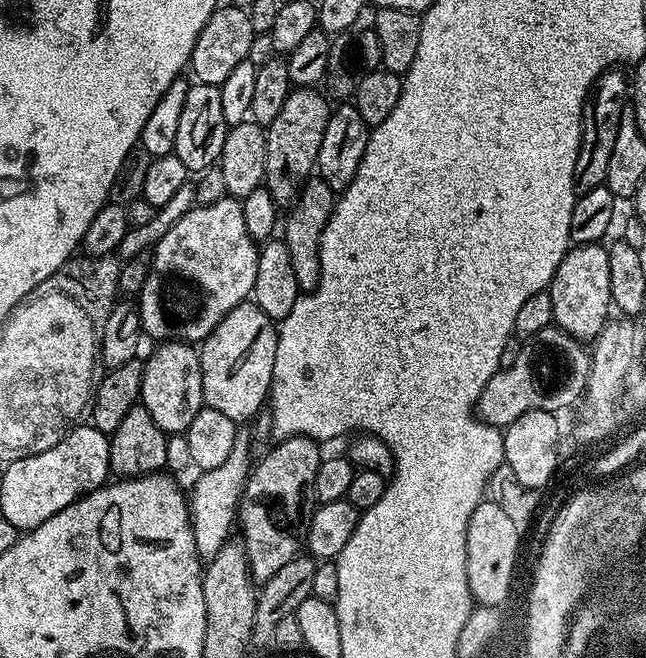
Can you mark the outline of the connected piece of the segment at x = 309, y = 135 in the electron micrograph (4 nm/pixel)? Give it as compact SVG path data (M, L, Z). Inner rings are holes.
M296 86L288 93L285 104L274 118L274 122L266 125L268 137L266 138L266 170L264 184L268 192L273 196L277 205L291 206L295 204L297 196L300 194L300 187L304 184L307 177L313 175L318 149L322 146L322 134L326 134L326 122L330 115L330 100L323 91L317 90L312 86Z

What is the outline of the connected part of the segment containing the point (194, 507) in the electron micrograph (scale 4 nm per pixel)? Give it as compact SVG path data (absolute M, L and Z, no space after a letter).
M243 442L233 444L231 452L224 461L214 470L209 472L200 472L197 475L196 485L193 486L192 492L190 488L190 511L192 514L192 529L194 530L194 546L196 554L201 561L207 562L214 558L214 554L218 554L218 550L222 550L222 546L228 543L230 533L234 528L234 517L238 512L240 503L240 493L243 489L244 482L250 473L250 460L248 464L248 448Z

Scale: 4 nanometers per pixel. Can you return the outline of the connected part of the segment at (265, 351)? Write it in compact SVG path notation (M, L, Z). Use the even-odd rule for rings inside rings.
M255 302L234 306L198 348L205 405L237 422L261 415L272 390L277 335L277 325Z

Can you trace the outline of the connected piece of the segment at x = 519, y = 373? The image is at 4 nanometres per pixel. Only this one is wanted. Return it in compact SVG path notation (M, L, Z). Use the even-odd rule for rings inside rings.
M557 326L542 330L523 345L514 366L500 369L486 382L478 401L479 419L503 430L530 410L559 413L583 397L591 361L589 349L570 333Z

